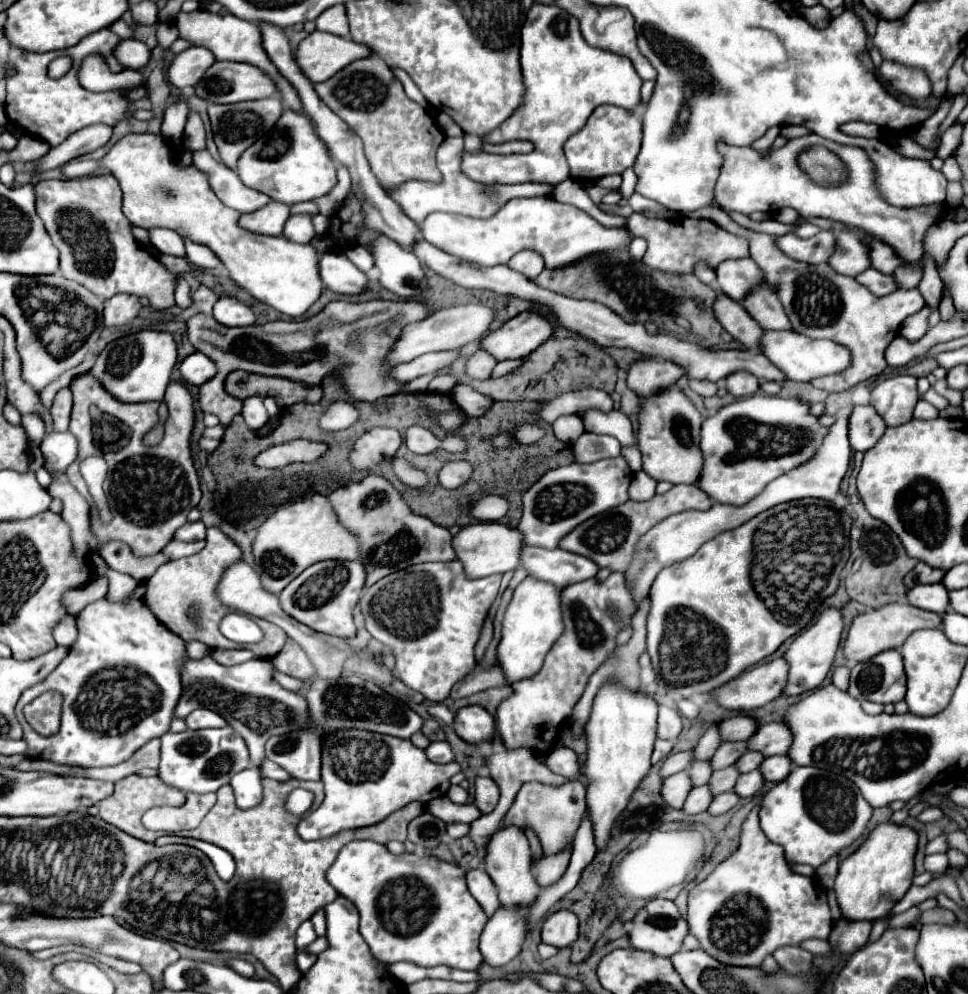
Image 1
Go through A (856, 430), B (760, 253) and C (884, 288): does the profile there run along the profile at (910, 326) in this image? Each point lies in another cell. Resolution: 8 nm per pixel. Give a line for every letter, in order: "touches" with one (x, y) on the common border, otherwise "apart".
A: apart
B: touches (908, 316)
C: apart

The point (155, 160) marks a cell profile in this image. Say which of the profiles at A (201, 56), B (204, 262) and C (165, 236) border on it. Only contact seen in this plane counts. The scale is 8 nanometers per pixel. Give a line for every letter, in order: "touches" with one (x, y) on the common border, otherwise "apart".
A: apart
B: touches (207, 247)
C: touches (168, 228)

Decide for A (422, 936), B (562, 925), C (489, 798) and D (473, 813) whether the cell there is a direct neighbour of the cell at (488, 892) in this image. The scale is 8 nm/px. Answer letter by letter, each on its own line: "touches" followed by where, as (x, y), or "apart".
A: touches (476, 900)
B: apart
C: apart
D: apart

